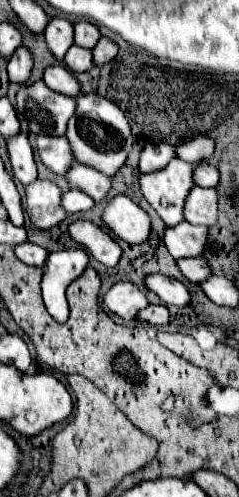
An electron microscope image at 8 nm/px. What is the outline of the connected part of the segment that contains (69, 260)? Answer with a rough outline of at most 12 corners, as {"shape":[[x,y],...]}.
{"shape":[[83,248],[49,254],[43,274],[45,306],[57,322],[69,316],[65,288],[81,276]]}

